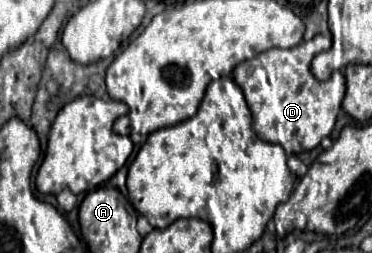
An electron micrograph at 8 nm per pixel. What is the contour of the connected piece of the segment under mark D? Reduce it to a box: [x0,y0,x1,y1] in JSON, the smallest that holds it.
[233,35,345,155]

